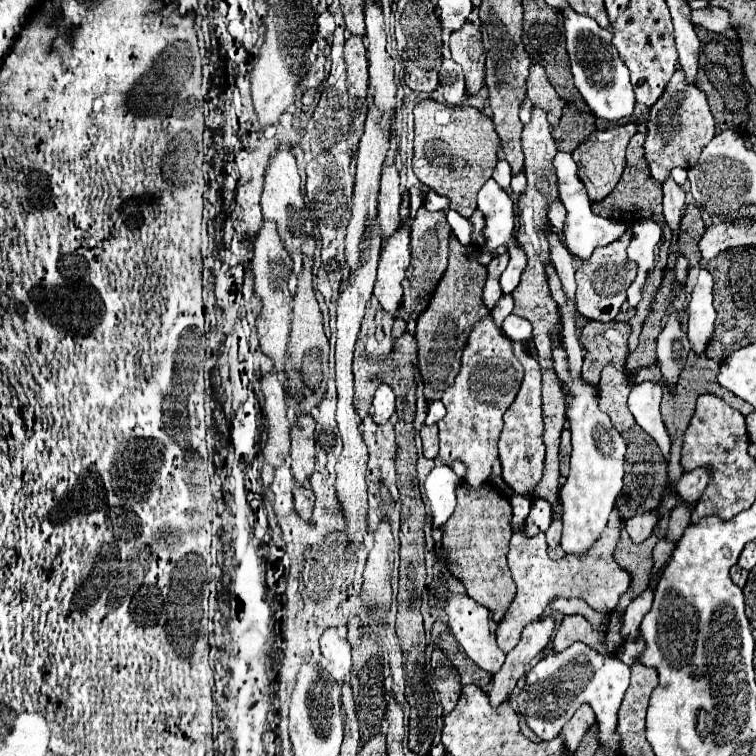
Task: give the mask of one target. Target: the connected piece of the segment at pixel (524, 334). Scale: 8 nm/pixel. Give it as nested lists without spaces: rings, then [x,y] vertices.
[[[507,315],[501,329],[511,341],[529,341],[533,337],[531,323],[519,315]]]

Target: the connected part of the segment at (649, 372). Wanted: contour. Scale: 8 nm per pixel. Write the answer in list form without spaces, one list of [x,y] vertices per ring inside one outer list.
[[[651,365],[651,367],[647,367],[647,369],[639,369],[635,375],[627,375],[627,377],[629,377],[631,385],[641,383],[641,381],[659,381],[659,383],[663,385],[663,377],[661,377],[657,365]]]

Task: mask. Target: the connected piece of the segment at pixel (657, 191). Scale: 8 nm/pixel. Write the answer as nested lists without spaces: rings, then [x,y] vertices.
[[[635,133],[629,141],[627,147],[627,167],[623,171],[621,181],[617,183],[617,187],[613,189],[611,195],[605,197],[603,203],[593,203],[593,213],[601,215],[601,217],[613,217],[617,221],[623,223],[635,223],[639,219],[645,219],[647,215],[651,215],[651,219],[663,221],[663,213],[661,213],[661,183],[651,179],[645,155],[643,155],[643,143],[645,143],[647,133]]]

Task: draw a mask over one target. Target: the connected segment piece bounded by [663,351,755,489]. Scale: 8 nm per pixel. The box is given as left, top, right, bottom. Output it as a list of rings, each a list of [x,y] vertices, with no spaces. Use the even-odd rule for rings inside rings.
[[[691,351],[689,357],[687,357],[687,363],[685,363],[685,369],[683,369],[683,373],[681,373],[681,377],[679,377],[679,383],[677,383],[677,387],[675,387],[675,397],[671,399],[671,395],[669,395],[667,389],[665,389],[663,421],[665,421],[665,427],[667,427],[669,435],[671,435],[671,459],[669,459],[669,469],[667,469],[667,471],[669,471],[669,477],[671,477],[671,489],[673,489],[675,481],[683,475],[683,469],[681,469],[681,465],[679,465],[679,459],[681,459],[681,445],[683,445],[683,433],[685,433],[685,429],[689,427],[689,421],[691,421],[693,411],[695,411],[695,401],[697,401],[697,397],[699,397],[701,393],[715,393],[717,397],[721,397],[725,403],[729,403],[733,409],[737,409],[737,411],[739,411],[741,415],[745,415],[745,417],[755,411],[749,403],[745,403],[743,399],[739,399],[737,395],[733,395],[733,393],[727,391],[725,387],[717,385],[717,381],[715,381],[717,371],[719,371],[719,363],[707,359],[705,355],[695,357],[693,351]]]

